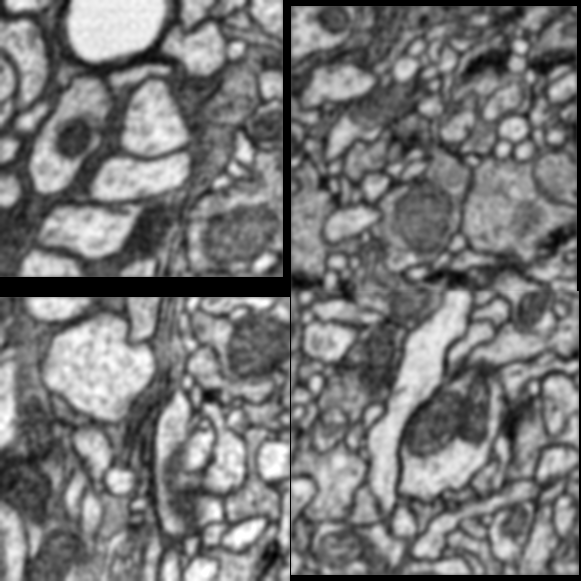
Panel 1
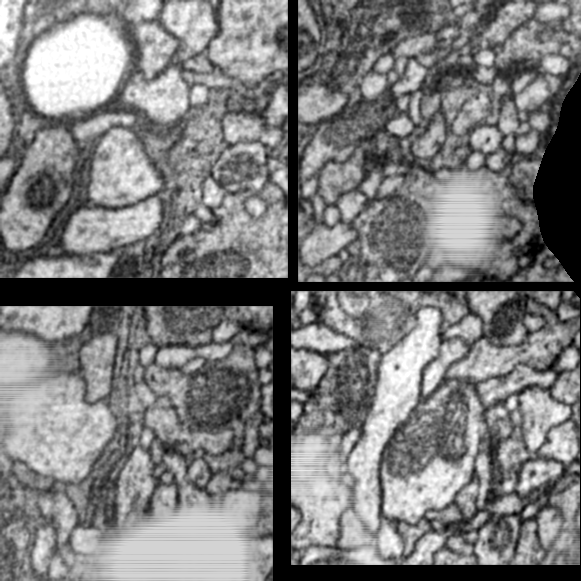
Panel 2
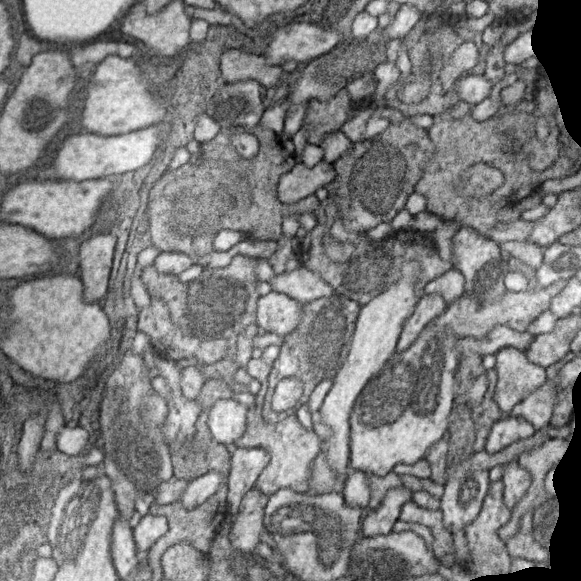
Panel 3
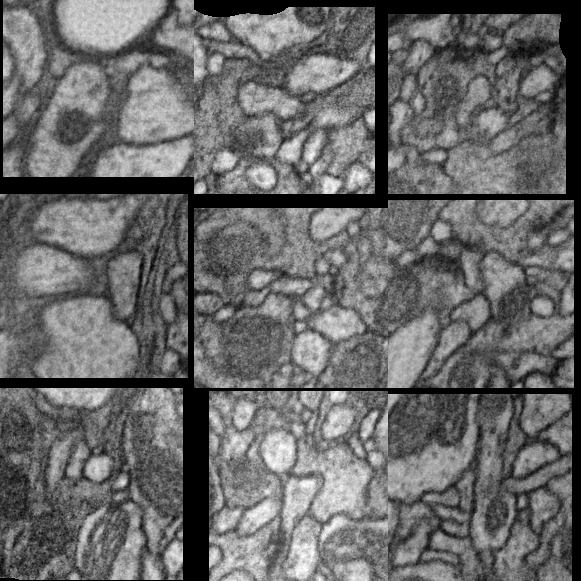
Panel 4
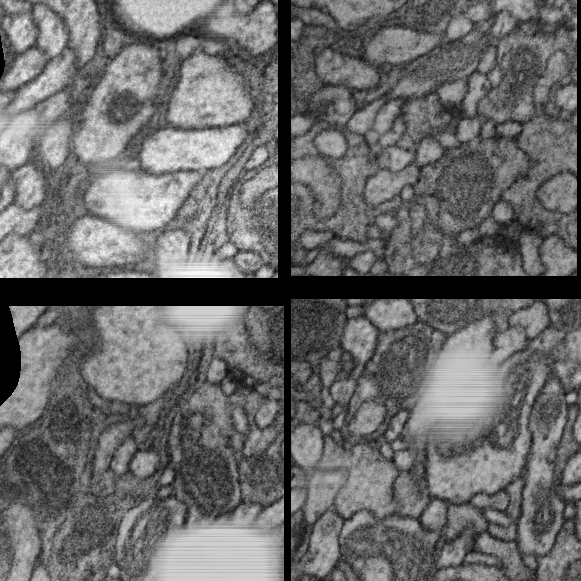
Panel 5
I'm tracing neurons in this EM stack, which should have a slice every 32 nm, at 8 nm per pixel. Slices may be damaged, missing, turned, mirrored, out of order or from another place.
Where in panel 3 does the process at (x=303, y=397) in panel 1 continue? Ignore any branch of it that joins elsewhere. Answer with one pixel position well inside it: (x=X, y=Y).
(x=260, y=369)

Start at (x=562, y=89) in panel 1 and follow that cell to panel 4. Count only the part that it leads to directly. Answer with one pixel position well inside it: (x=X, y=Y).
(x=540, y=79)

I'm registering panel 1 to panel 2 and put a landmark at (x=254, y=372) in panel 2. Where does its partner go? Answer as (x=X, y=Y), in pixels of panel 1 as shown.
(x=297, y=311)

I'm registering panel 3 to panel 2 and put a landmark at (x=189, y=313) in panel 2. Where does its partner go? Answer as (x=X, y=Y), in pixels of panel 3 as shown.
(x=190, y=220)

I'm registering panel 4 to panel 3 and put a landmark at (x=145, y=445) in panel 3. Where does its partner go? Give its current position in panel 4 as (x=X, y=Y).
(x=171, y=470)

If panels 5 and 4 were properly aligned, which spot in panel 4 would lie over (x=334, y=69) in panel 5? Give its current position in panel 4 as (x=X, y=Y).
(x=259, y=101)

